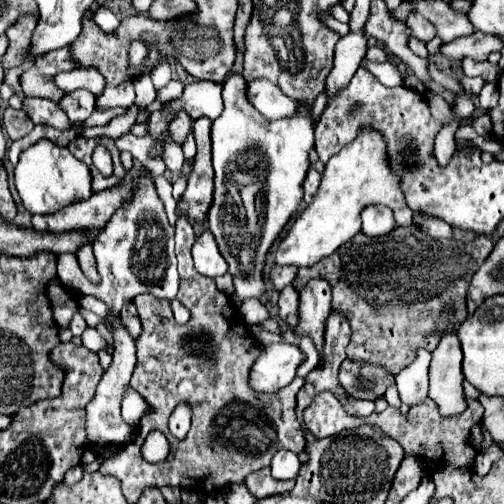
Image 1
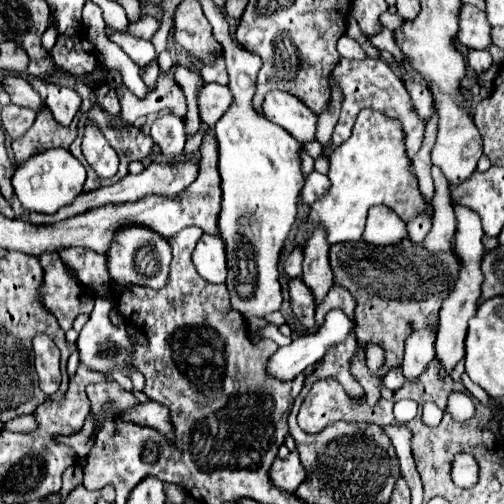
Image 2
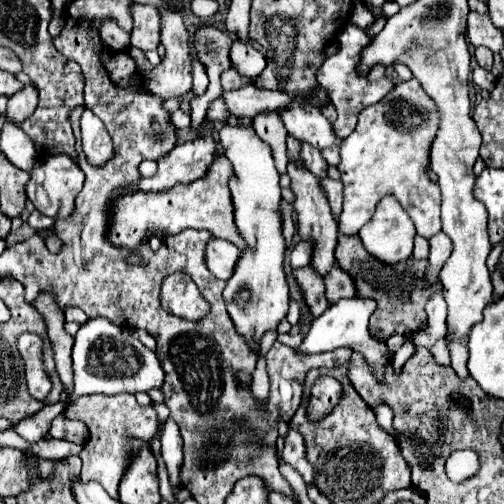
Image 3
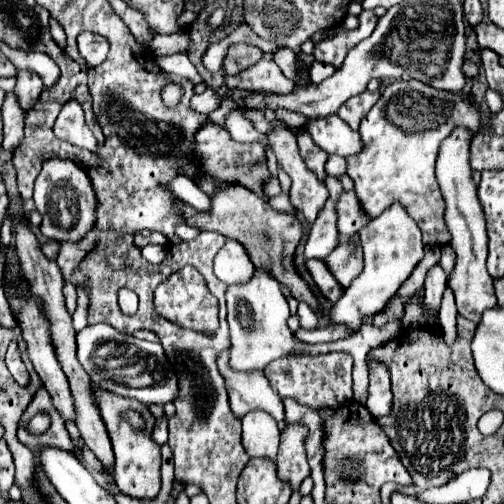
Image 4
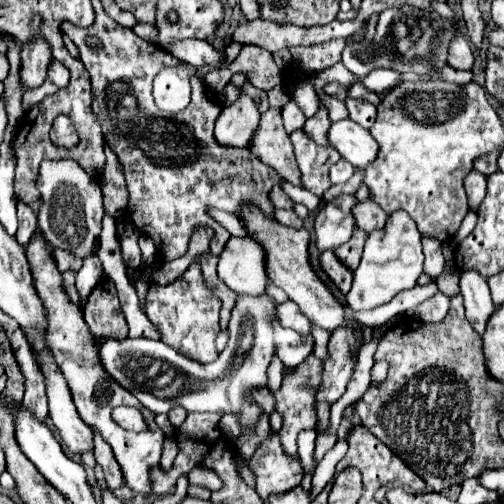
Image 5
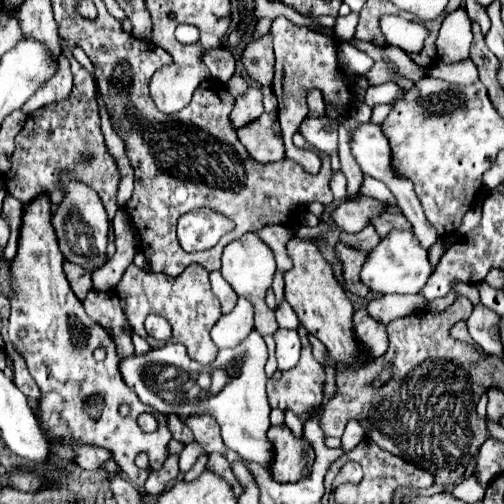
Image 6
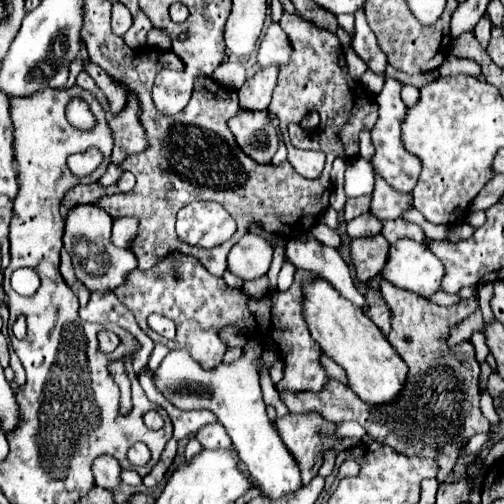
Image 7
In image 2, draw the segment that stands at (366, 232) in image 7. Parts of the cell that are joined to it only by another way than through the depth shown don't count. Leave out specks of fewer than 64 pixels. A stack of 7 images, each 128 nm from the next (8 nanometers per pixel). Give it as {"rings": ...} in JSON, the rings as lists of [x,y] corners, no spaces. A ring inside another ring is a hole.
{"rings":[[[334,284],[334,288],[328,292],[328,296],[324,298],[324,302],[316,308],[316,324],[314,328],[320,328],[324,324],[324,318],[330,310],[334,308],[342,308],[346,312],[346,316],[354,318],[354,308],[356,308],[356,302],[352,300],[350,292],[346,288],[340,288],[338,284]]]}

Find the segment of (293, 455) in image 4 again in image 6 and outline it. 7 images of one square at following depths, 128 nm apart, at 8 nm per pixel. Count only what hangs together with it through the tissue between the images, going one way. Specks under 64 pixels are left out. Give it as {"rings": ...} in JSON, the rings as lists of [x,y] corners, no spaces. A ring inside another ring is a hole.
{"rings":[[[298,326],[298,332],[302,336],[302,358],[300,362],[292,368],[282,372],[280,380],[268,380],[268,402],[272,408],[280,408],[280,410],[292,410],[302,422],[306,422],[312,412],[320,406],[322,402],[322,390],[324,390],[324,368],[320,362],[314,360],[312,356],[312,346],[308,344],[306,338],[306,330],[302,326]]]}

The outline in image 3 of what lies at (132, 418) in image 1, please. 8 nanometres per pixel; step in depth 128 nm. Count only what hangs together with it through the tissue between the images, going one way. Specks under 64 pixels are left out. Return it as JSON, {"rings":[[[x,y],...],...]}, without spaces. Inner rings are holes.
{"rings":[[[166,418],[164,422],[158,422],[160,430],[160,444],[162,444],[162,458],[166,462],[170,482],[176,488],[178,486],[178,472],[182,464],[182,438],[178,432],[178,424],[172,418]]]}

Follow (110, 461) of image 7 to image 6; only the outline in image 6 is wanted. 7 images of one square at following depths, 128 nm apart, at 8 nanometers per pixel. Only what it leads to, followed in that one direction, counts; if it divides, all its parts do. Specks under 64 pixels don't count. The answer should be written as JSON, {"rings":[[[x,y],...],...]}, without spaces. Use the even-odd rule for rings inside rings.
{"rings":[[[74,444],[72,452],[74,452],[74,462],[84,470],[98,470],[98,466],[110,456],[106,448],[90,446],[90,444]]]}

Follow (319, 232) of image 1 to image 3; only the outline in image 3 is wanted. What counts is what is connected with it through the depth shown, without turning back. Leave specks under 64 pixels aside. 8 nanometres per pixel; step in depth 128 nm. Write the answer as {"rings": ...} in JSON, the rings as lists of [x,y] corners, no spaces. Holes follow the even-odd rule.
{"rings":[[[412,78],[408,82],[400,82],[394,88],[392,96],[388,96],[388,100],[380,100],[380,104],[372,104],[372,106],[364,108],[364,112],[360,112],[356,130],[348,138],[344,138],[340,144],[338,172],[340,172],[340,180],[344,184],[344,204],[342,204],[342,212],[338,218],[338,232],[340,234],[356,236],[360,232],[360,228],[372,218],[376,204],[384,196],[394,196],[402,204],[402,208],[412,218],[416,232],[420,236],[432,238],[434,234],[438,234],[442,230],[440,190],[426,174],[430,168],[428,152],[430,152],[432,140],[436,136],[436,130],[438,130],[436,104],[432,104],[432,100],[428,98],[428,94],[424,92],[424,88],[420,86],[420,82],[416,78]]]}

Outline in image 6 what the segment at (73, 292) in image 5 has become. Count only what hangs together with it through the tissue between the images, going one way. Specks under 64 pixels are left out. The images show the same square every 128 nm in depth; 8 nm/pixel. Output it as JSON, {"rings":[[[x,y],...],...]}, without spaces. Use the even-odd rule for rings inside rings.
{"rings":[[[64,262],[64,274],[68,278],[68,282],[76,298],[78,300],[84,300],[88,290],[92,288],[92,278],[90,278],[90,272],[86,272],[84,268],[80,268],[78,264],[72,264],[72,262]]]}

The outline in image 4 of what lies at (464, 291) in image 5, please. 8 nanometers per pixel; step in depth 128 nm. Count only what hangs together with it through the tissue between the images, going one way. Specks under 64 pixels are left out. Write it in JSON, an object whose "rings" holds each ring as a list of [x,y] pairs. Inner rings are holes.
{"rings":[[[456,126],[452,134],[448,134],[442,144],[436,158],[436,178],[442,190],[442,198],[446,204],[444,220],[450,232],[450,246],[456,252],[454,268],[448,276],[448,286],[454,292],[458,314],[472,322],[480,322],[482,312],[486,308],[496,306],[492,276],[486,270],[486,256],[488,256],[488,236],[486,236],[486,218],[482,204],[478,200],[476,184],[472,180],[472,168],[470,168],[470,140],[472,134],[464,126]]]}

